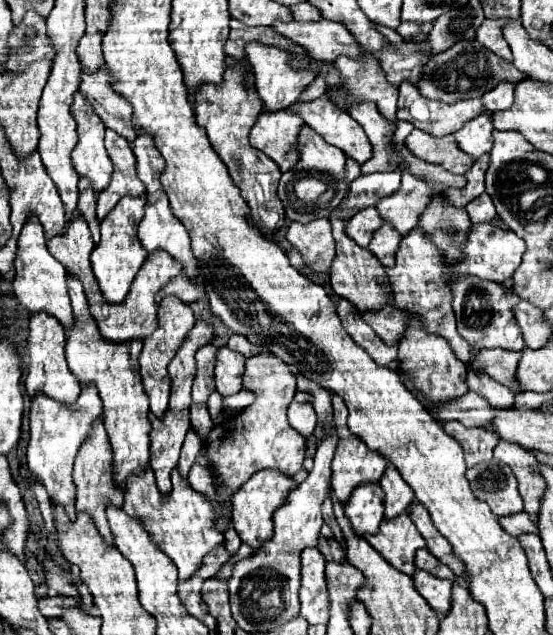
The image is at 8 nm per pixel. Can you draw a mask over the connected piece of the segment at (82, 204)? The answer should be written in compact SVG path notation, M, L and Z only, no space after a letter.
M80 179L78 187L80 187L78 213L82 217L86 217L92 239L94 239L94 243L98 243L100 241L100 227L98 227L98 219L96 219L96 193L94 193L94 189L90 189L90 181L86 181L86 179Z

